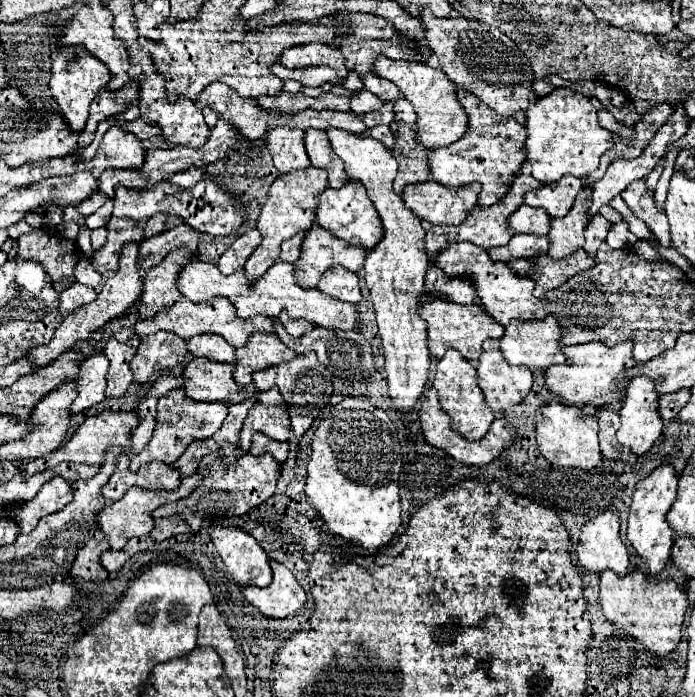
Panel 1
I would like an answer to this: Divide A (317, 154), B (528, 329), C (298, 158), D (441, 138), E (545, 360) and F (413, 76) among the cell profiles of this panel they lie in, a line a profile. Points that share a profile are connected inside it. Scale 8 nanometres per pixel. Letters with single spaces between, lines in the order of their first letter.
A
B E
C
D F

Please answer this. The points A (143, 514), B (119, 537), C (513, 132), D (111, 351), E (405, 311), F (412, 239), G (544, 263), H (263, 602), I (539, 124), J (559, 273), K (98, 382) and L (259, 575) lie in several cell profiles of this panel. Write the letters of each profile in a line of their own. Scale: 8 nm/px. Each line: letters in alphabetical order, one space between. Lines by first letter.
A B
C
D
E F
G J
H
I
K
L

